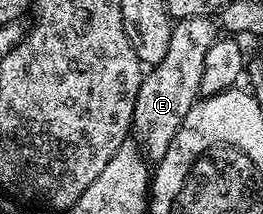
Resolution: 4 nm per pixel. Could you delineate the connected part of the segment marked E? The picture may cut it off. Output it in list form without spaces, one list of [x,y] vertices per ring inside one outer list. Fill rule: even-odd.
[[[194,16],[188,20],[178,21],[172,27],[169,51],[165,58],[161,58],[161,62],[144,75],[137,90],[131,127],[134,143],[148,161],[157,162],[165,158],[165,150],[169,150],[177,130],[181,130],[185,114],[189,114],[195,101],[200,99],[199,87],[201,74],[205,70],[205,54],[208,53],[209,46],[213,46],[215,39],[217,24],[214,19]]]

